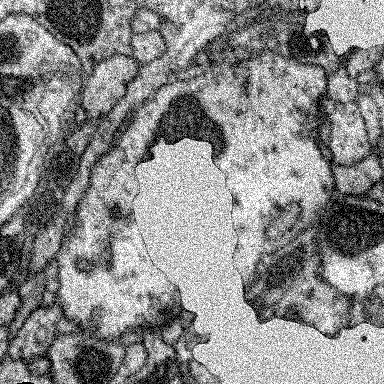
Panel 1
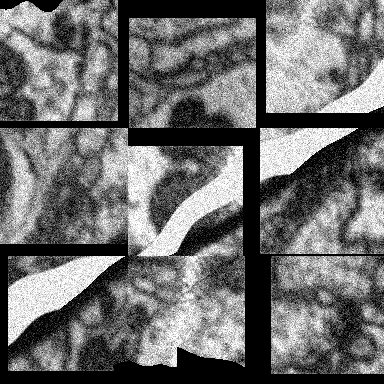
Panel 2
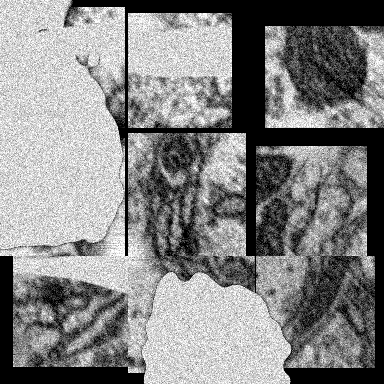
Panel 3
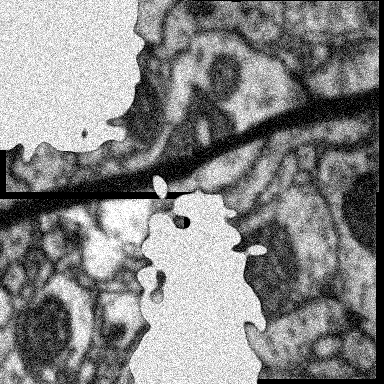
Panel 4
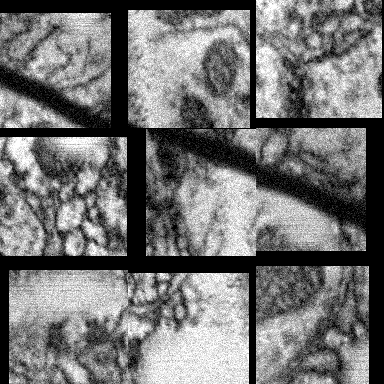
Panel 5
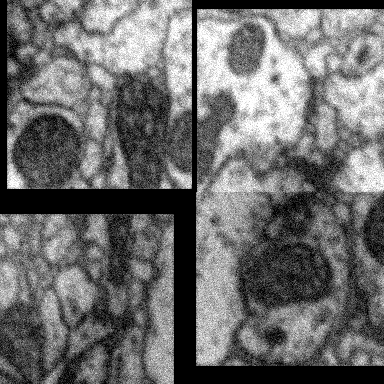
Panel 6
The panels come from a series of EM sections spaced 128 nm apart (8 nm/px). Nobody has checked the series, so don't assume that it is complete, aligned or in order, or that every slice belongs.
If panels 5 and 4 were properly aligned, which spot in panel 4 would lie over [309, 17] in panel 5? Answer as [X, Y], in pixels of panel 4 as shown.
[311, 25]

